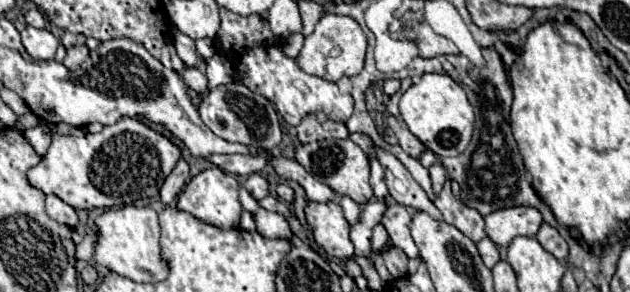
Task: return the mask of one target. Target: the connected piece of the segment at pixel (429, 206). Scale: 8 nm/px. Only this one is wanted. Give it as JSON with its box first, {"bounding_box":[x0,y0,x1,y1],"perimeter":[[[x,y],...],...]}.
{"bounding_box":[350,133,444,221],"perimeter":[[[354,133],[350,135],[350,139],[360,145],[368,155],[376,155],[376,159],[380,161],[380,165],[386,169],[386,183],[388,183],[388,191],[394,197],[396,203],[404,205],[404,207],[412,207],[416,211],[424,211],[428,215],[432,215],[434,219],[444,221],[444,217],[440,215],[440,211],[434,207],[434,203],[428,199],[428,195],[424,193],[424,189],[412,179],[412,175],[406,171],[406,167],[388,151],[376,147],[370,137]]]}

